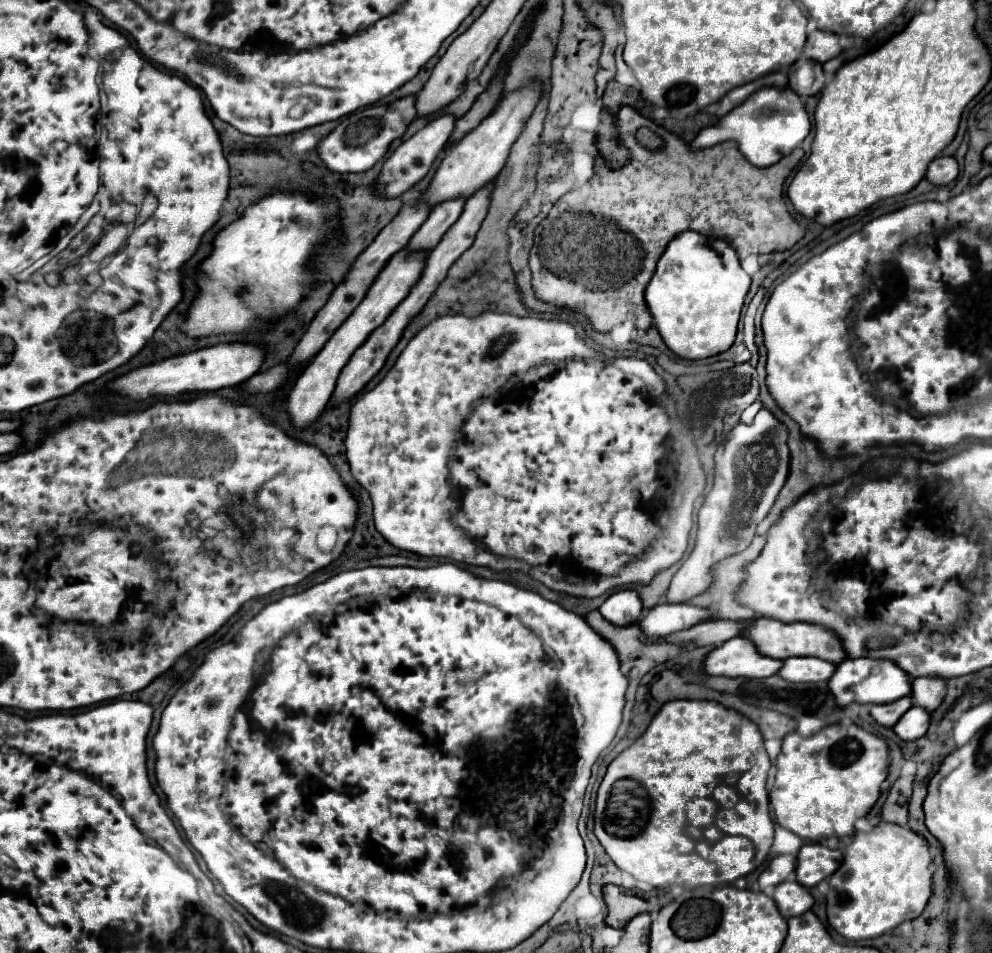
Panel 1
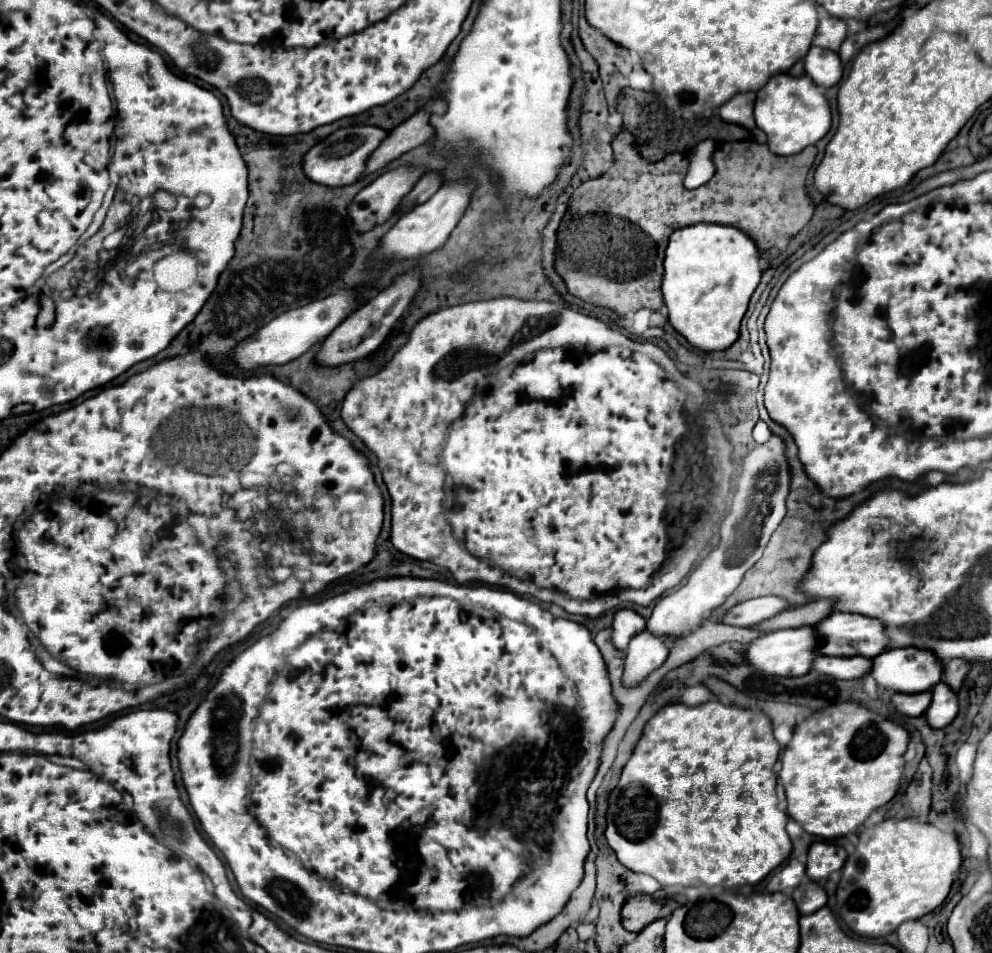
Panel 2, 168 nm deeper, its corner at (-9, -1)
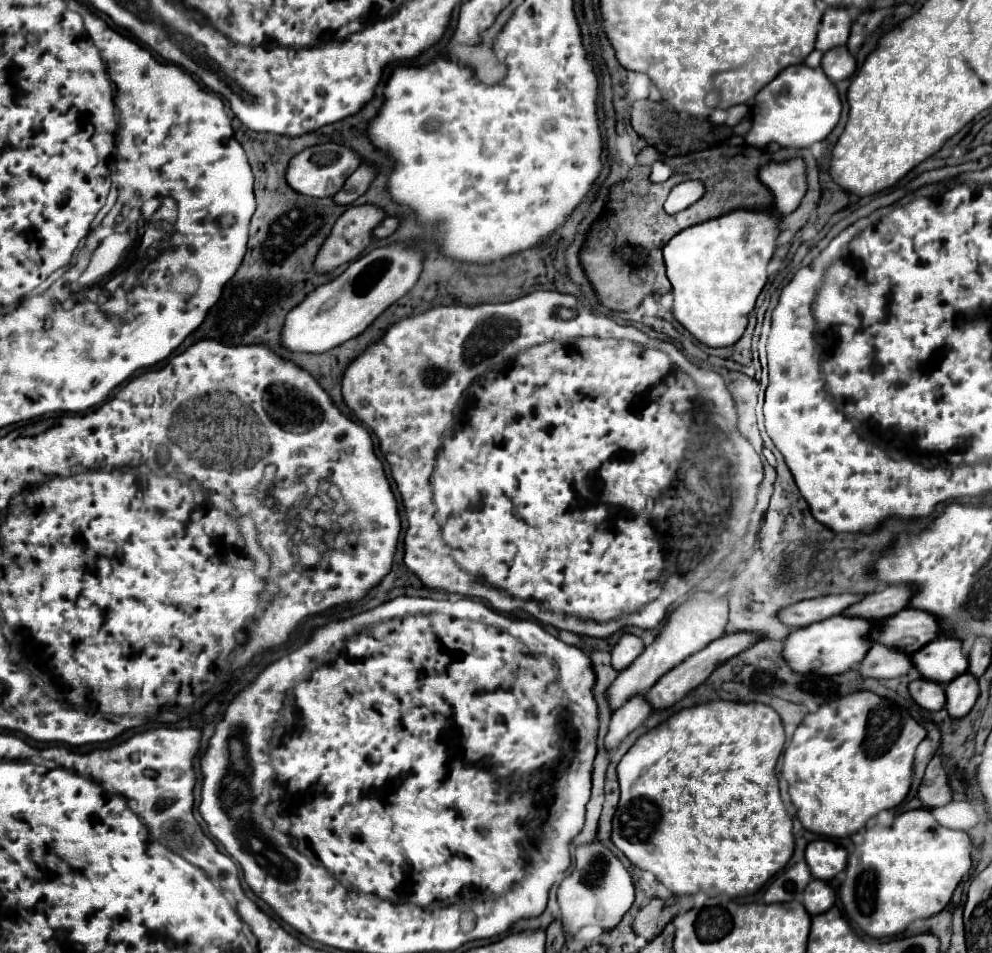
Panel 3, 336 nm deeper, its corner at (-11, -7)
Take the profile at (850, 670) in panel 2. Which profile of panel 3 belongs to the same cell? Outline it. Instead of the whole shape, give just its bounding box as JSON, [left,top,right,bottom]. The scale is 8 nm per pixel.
[859,643,913,679]

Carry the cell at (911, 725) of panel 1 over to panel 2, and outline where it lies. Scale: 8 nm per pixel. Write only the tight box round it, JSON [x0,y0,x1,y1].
[925,683,959,729]

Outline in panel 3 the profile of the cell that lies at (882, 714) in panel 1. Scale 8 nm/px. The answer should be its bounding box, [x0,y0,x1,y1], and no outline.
[909,677,945,711]

